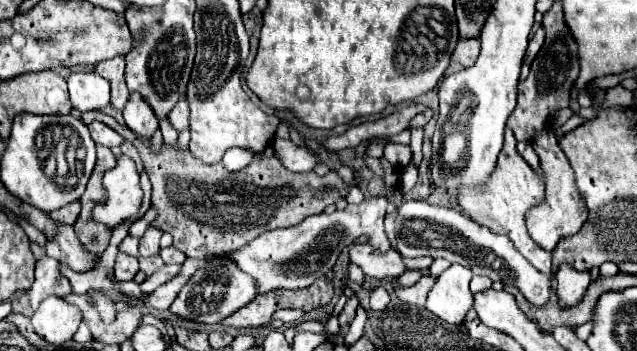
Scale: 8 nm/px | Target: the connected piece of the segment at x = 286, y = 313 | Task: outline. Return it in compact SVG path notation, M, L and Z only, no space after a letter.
M279 309L273 314L271 321L264 327L271 325L274 320L282 320L284 323L295 323L296 321L300 321L303 315L304 312L300 310Z

